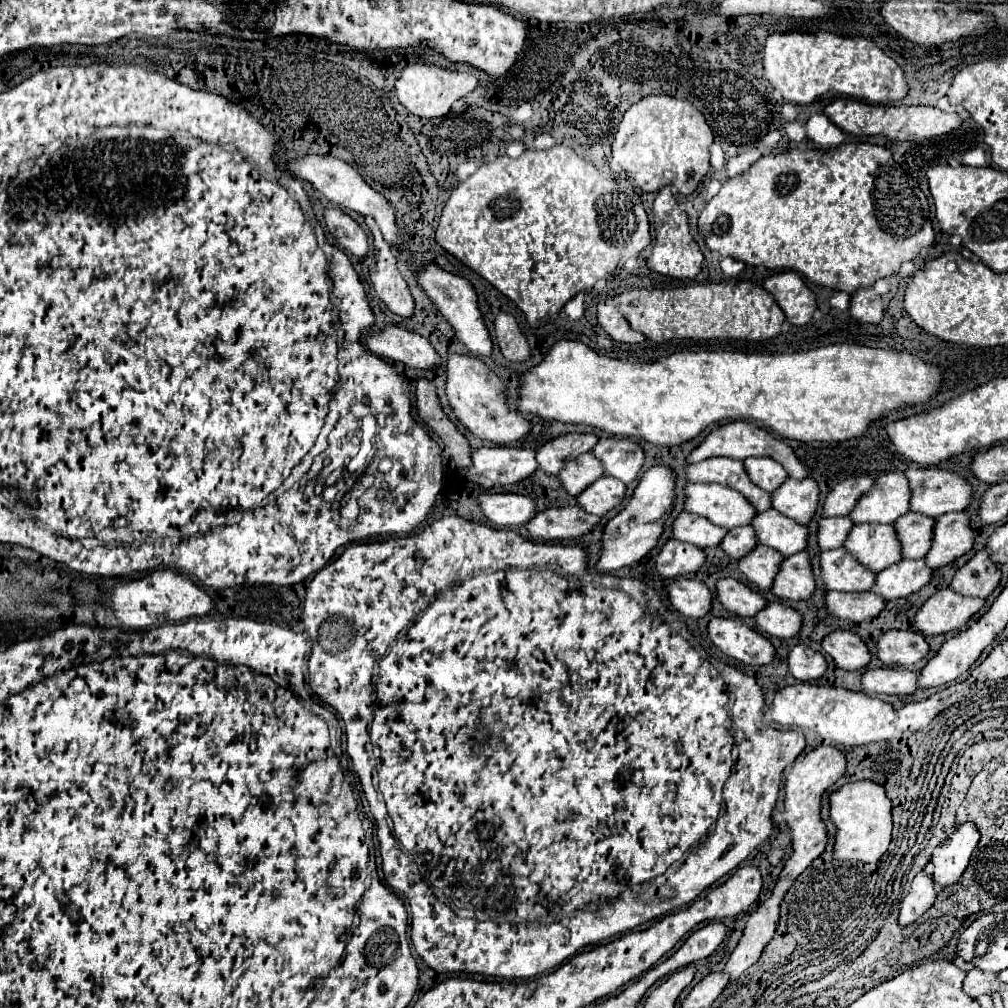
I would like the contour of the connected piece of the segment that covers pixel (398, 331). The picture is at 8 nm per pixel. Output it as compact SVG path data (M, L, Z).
M385 325L381 331L369 333L365 337L365 345L371 353L401 361L409 367L431 369L441 363L439 355L423 335L407 331L399 325Z

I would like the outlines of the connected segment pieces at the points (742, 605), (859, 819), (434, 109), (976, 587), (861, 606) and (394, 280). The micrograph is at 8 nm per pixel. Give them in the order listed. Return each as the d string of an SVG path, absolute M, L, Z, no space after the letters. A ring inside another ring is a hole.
M719 579L715 587L721 605L729 613L735 613L739 617L755 617L757 611L761 611L767 605L763 595L755 593L737 579Z
M871 781L847 783L831 793L829 817L835 825L833 857L841 861L863 861L875 863L887 851L891 843L891 801L887 799L881 785Z
M413 63L413 65L407 65L401 73L401 77L395 81L395 91L397 91L401 105L405 105L409 113L433 119L433 117L447 115L451 105L457 99L471 93L477 87L477 83L479 83L479 79L469 71L443 69L443 67L429 65L429 63Z
M977 551L963 567L957 569L951 589L967 597L989 597L991 591L999 585L1001 571L995 563L989 561L989 551Z
M827 591L825 593L825 607L837 619L859 623L859 621L867 621L867 619L877 617L885 607L885 599L877 597L871 591L863 591L863 593Z
M365 217L365 225L369 227L373 235L373 245L375 245L375 261L369 267L369 277L373 281L375 293L393 313L401 317L411 317L415 301L407 289L405 279L397 271L397 263L391 253L391 247L383 239L373 217Z

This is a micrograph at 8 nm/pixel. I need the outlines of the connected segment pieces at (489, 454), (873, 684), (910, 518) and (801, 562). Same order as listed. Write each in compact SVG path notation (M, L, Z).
M479 447L471 449L471 461L473 465L469 467L469 477L475 485L483 489L491 489L495 485L513 485L525 477L529 477L537 469L535 461L535 451L533 449L519 449L519 447Z
M899 667L867 669L861 677L861 689L869 695L911 695L917 685L917 675Z
M905 513L895 523L895 533L901 543L903 559L921 559L931 545L933 537L933 519L917 513Z
M799 551L781 561L771 589L773 589L773 595L791 599L791 601L809 599L813 595L815 579L811 573L807 551Z

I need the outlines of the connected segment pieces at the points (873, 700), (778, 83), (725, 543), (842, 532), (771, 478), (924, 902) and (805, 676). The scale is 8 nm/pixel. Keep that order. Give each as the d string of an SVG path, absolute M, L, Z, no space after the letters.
M795 683L777 691L777 697L767 709L765 717L783 727L813 729L831 745L855 747L887 739L887 725L893 723L895 711L889 703L877 697L869 697L865 693L855 693L839 687L821 687L811 683Z
M773 33L765 41L763 49L763 67L765 67L765 77L767 81L781 91L785 101L797 103L797 105L807 105L817 99L825 97L851 97L851 99L861 99L863 103L881 103L889 105L907 95L907 81L903 77L903 69L887 57L875 43L865 41L865 39L849 39L849 37L839 37L833 33Z
M745 525L745 527L735 527L735 529L727 531L727 535L723 537L723 541L721 541L719 547L721 547L731 559L739 559L739 557L743 557L745 553L749 553L755 545L757 545L757 539L755 539L753 527L751 527L751 525Z
M829 517L829 519L819 519L819 529L817 529L817 545L819 549L837 549L843 545L847 533L851 531L853 523L849 517Z
M747 457L747 459L743 461L743 465L745 465L745 471L747 471L749 479L751 479L757 487L761 487L761 489L765 489L765 491L769 491L769 493L771 493L773 489L777 489L777 487L785 481L785 477L787 477L785 469L783 469L781 465L777 465L777 461L773 461L773 459Z
M921 869L913 883L911 883L911 891L909 895L901 901L901 913L899 913L899 923L901 925L909 925L915 919L919 919L935 901L937 891L935 891L935 881L933 877Z
M795 645L789 651L789 673L797 681L813 681L819 679L827 669L825 657L817 651L811 651L811 647Z

